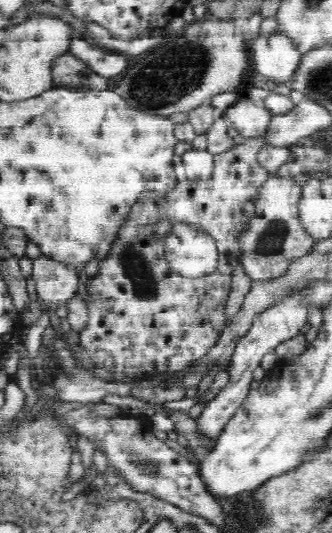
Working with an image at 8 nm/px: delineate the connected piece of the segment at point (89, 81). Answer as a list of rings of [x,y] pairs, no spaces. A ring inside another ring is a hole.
[[[68,49],[52,57],[51,71],[52,81],[57,86],[101,89],[107,82],[106,78],[89,66],[87,60],[79,58]]]

